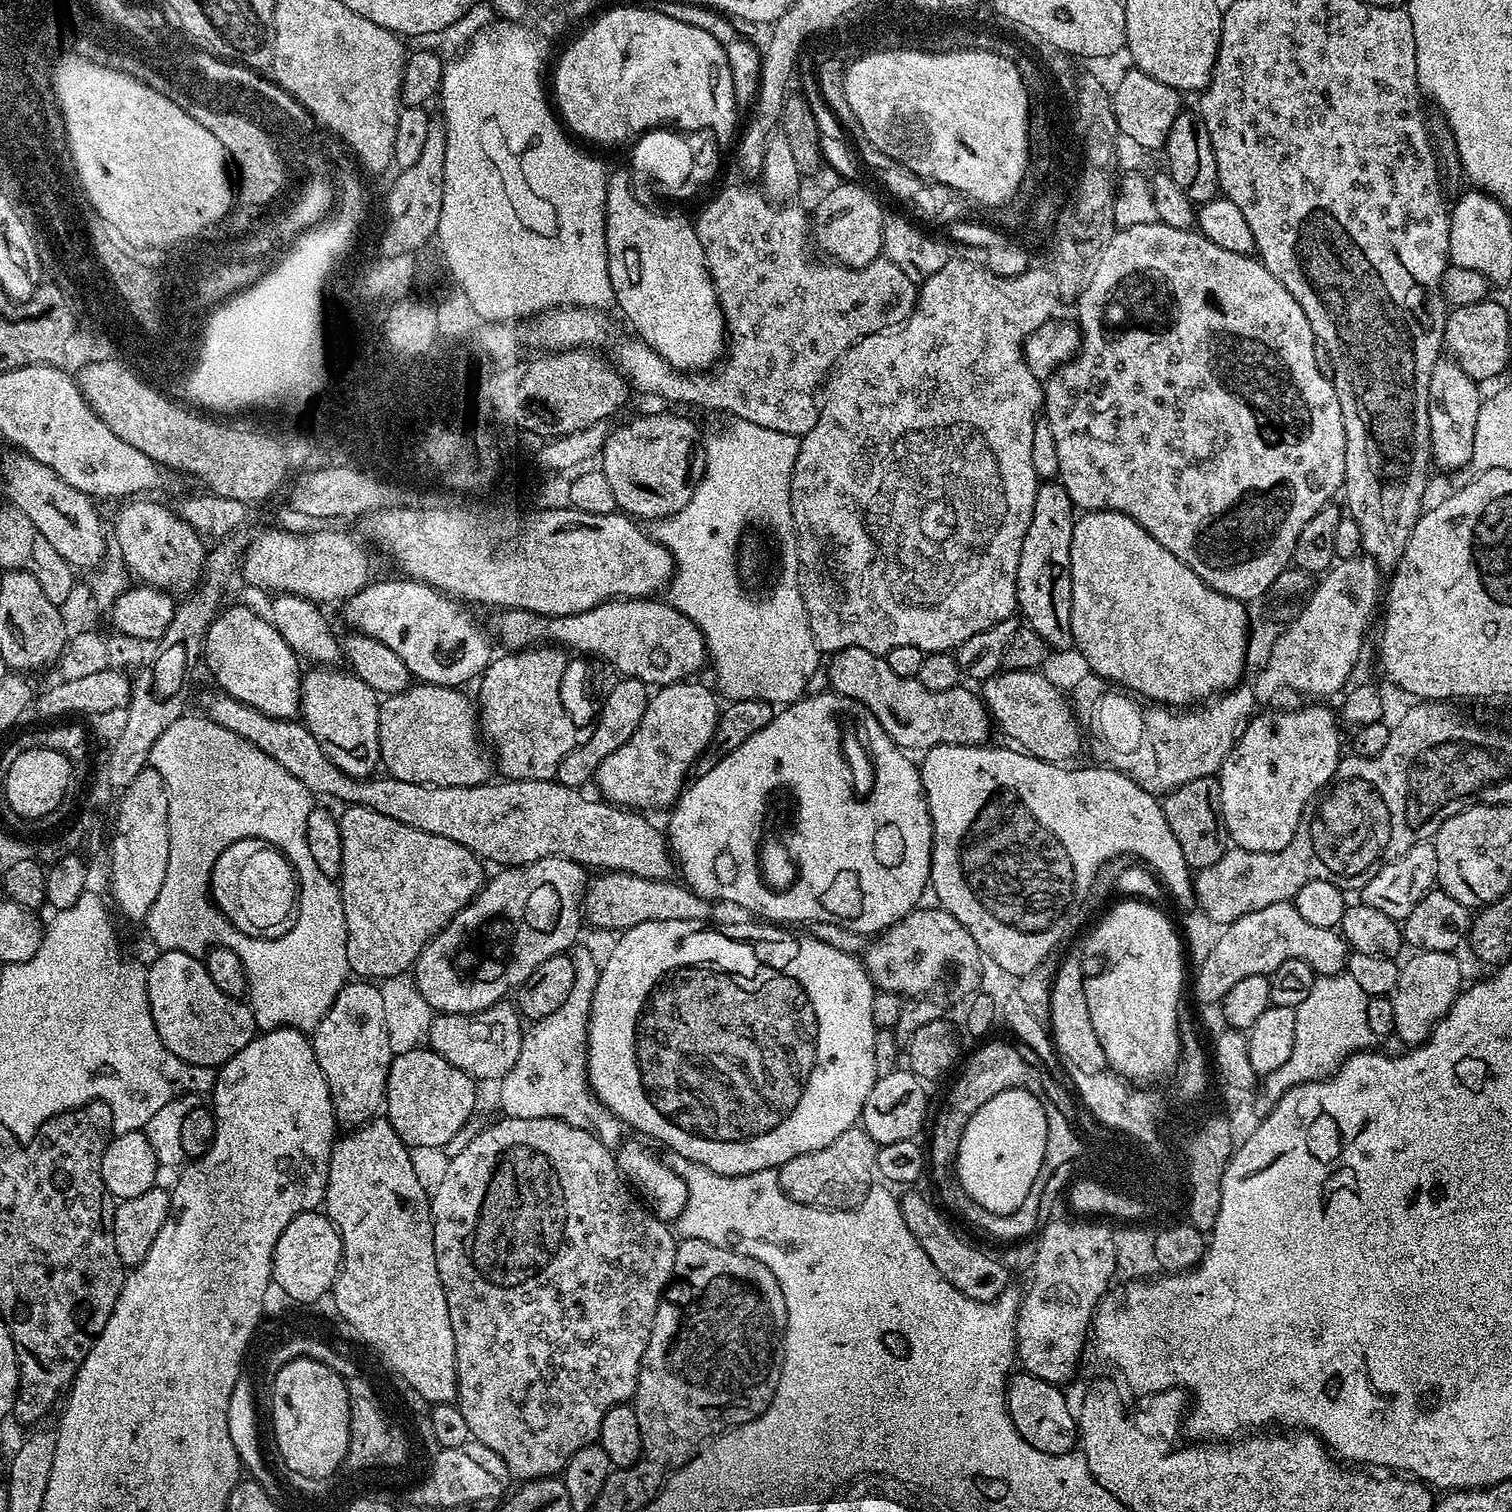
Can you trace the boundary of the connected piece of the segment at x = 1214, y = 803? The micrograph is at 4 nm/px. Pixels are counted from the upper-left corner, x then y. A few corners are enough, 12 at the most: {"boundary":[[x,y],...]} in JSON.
{"boundary":[[1216,776],[1162,807],[1189,868],[1214,866],[1230,841]]}

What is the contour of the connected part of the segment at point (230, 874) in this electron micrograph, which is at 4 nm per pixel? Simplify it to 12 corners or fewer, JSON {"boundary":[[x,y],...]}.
{"boundary":[[262,839],[212,864],[213,903],[239,932],[284,936],[292,864]]}

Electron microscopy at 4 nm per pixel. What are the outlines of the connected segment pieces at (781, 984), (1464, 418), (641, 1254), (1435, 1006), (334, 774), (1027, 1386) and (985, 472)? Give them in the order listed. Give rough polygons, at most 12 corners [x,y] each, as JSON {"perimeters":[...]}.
{"perimeters":[[[642,922],[588,1083],[714,1174],[857,1127],[872,979],[772,922]],[[1451,358],[1430,374],[1432,464],[1468,468],[1481,385]],[[500,1118],[430,1199],[472,1440],[559,1477],[635,1397],[677,1237]],[[1417,951],[1390,997],[1394,1034],[1419,1047],[1460,995],[1455,953]],[[203,711],[317,797],[517,868],[561,856],[666,880],[647,815],[555,780],[359,780],[299,719]],[[1009,1375],[1008,1413],[1042,1454],[1078,1448],[1078,1416],[1058,1384]],[[950,258],[822,384],[821,653],[1017,615],[1050,274]]]}

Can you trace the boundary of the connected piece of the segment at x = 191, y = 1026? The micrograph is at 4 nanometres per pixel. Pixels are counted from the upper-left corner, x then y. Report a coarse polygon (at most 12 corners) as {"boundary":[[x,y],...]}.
{"boundary":[[160,952],[148,1001],[178,1058],[216,1068],[258,1034],[203,959]]}

